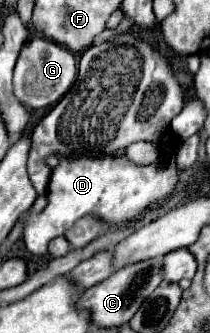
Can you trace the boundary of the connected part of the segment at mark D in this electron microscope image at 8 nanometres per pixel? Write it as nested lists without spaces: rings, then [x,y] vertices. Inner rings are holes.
[[[107,157],[107,159],[61,159],[61,163],[52,170],[47,197],[49,203],[41,213],[31,213],[23,223],[23,239],[31,255],[45,257],[47,245],[53,237],[69,231],[77,219],[87,213],[99,215],[109,225],[125,225],[137,219],[145,209],[159,205],[175,189],[179,179],[175,157],[163,159],[157,163],[139,167],[129,163],[125,157]]]

